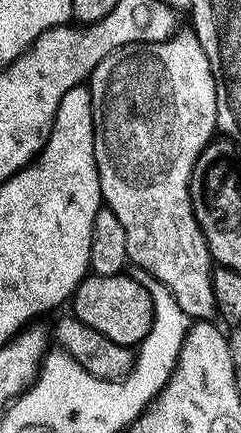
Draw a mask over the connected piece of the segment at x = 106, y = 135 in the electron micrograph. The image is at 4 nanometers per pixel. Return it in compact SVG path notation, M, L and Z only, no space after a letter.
M176 31L175 35L152 44L130 44L124 48L119 48L116 52L111 52L99 63L97 77L99 76L99 88L91 88L91 101L93 102L93 122L95 123L95 161L99 171L99 181L101 182L101 194L103 204L110 208L117 216L121 226L125 228L125 237L128 242L127 259L132 265L134 263L139 268L144 268L155 280L160 280L169 291L172 292L173 303L181 306L181 310L192 321L211 320L216 315L215 299L213 298L213 282L211 274L213 271L213 261L211 252L207 249L207 243L203 237L201 226L193 214L191 205L191 175L193 166L205 150L205 146L210 144L216 135L217 129L217 94L215 93L215 79L211 69L211 59L205 54L201 42L196 38L194 31Z

